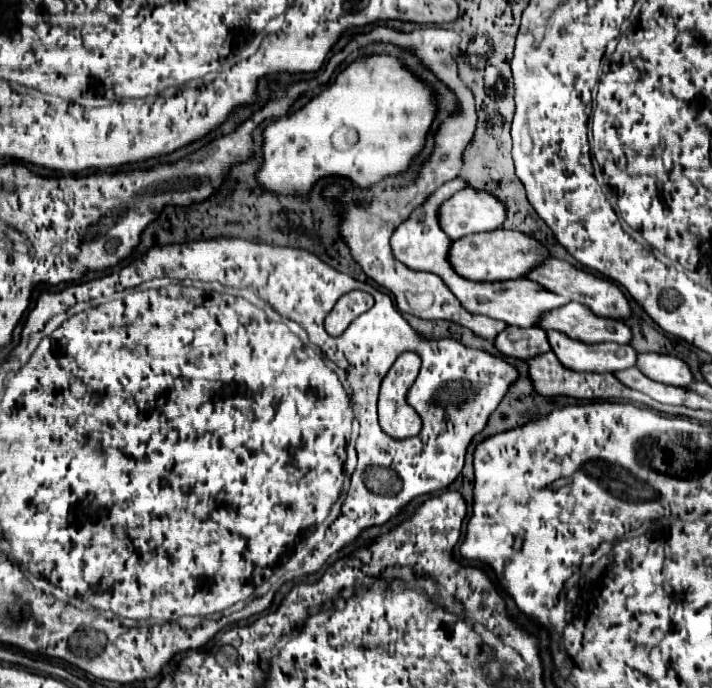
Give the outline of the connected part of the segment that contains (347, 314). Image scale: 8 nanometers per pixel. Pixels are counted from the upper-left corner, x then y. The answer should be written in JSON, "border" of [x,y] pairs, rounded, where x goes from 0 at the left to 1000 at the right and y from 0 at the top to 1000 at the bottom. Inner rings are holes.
{"border":[[[492,423],[480,429],[469,443],[469,449],[461,455],[461,464],[458,464],[461,484],[466,490],[480,487],[492,472],[492,467],[497,467],[511,452],[522,449],[522,443],[525,443],[525,432],[514,423]]]}

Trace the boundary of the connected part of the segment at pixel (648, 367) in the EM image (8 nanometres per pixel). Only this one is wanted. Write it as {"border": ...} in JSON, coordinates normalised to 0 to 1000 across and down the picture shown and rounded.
{"border":[[[899,513],[893,533],[902,536],[902,542],[907,542],[907,548],[913,548],[924,557],[947,560],[947,563],[966,563],[975,554],[966,528],[947,516]]]}

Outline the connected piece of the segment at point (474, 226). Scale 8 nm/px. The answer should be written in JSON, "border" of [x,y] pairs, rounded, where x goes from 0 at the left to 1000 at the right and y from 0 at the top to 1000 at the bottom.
{"border":[[[666,272],[649,275],[618,301],[621,336],[638,350],[660,339],[699,333],[708,321],[711,298],[697,283]]]}

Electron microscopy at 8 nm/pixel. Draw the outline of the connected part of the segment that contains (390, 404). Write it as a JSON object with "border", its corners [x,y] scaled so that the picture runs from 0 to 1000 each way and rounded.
{"border":[[[581,510],[562,516],[559,528],[551,531],[551,542],[542,545],[534,583],[531,583],[531,612],[551,638],[570,638],[590,626],[587,600],[570,586],[570,565],[581,557],[590,539],[590,519]]]}

